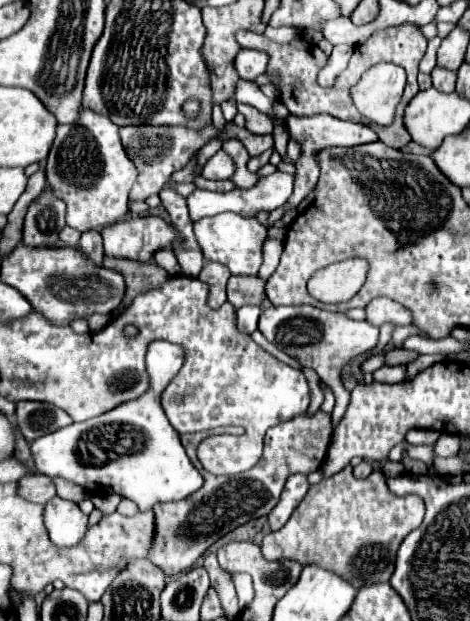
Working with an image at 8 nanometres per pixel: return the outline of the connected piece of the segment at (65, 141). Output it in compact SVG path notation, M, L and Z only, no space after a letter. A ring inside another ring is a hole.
M82 108L78 112L78 120L72 124L62 124L56 128L56 138L52 142L48 162L46 162L46 178L48 186L62 198L68 206L66 210L66 224L86 232L86 230L98 230L104 226L110 226L118 220L122 220L128 214L128 194L132 184L136 182L136 166L130 162L126 156L120 136L118 136L118 126L110 122L110 118L96 114L88 108Z

